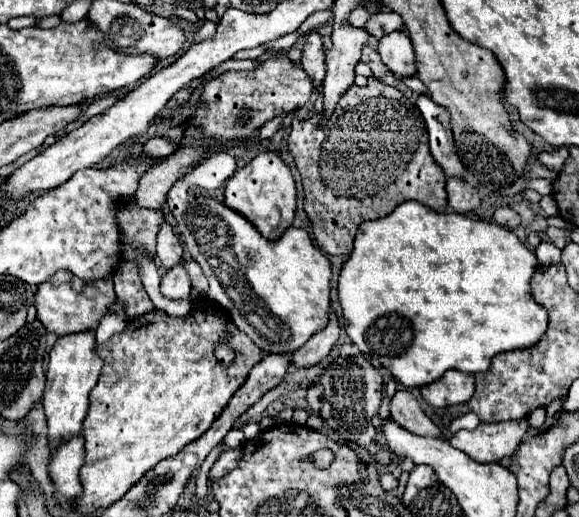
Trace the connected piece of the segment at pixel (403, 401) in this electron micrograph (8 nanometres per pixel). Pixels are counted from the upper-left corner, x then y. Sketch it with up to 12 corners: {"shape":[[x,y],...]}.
{"shape":[[408,391],[390,399],[390,417],[414,435],[444,437]]}

